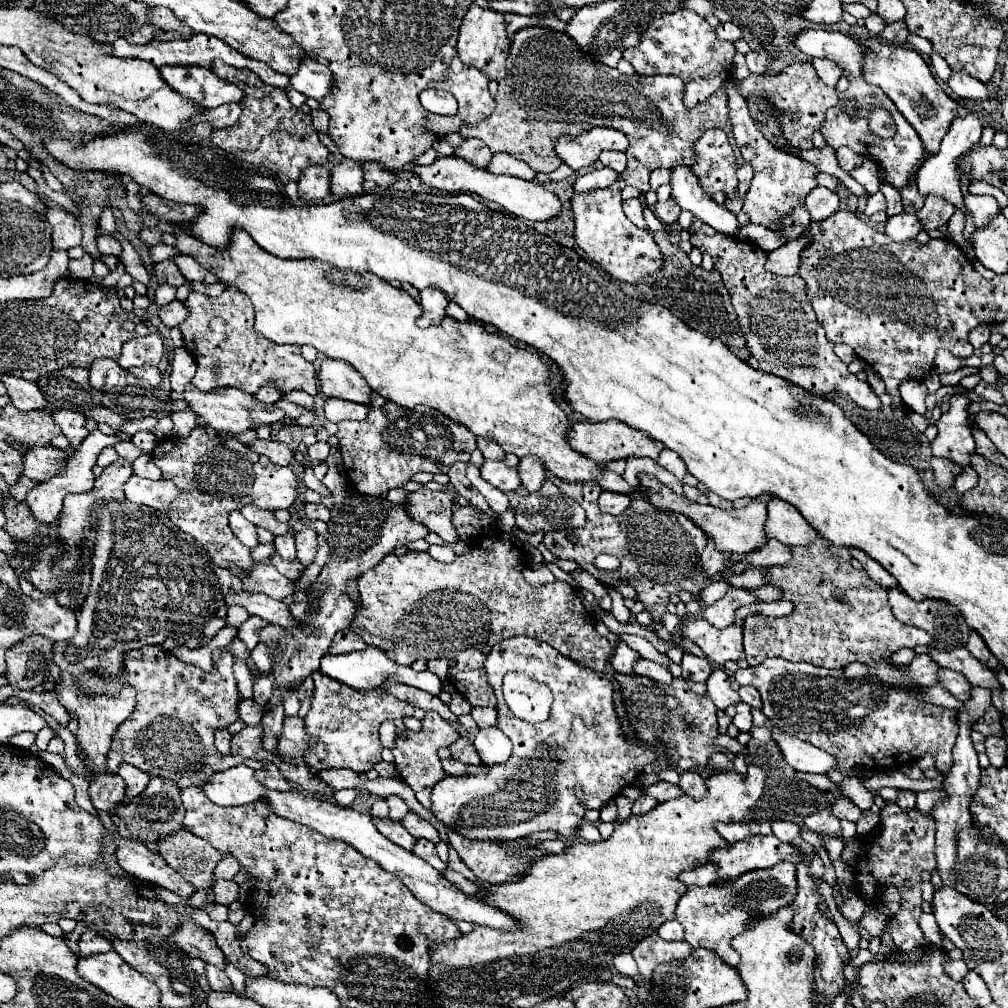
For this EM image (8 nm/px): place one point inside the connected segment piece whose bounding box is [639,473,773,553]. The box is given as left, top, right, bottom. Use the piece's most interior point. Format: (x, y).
(740, 530)

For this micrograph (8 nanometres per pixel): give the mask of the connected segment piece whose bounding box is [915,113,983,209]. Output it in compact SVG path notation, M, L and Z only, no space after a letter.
M969 113L969 117L965 117L965 119L955 119L953 121L951 129L947 131L947 135L941 141L939 153L935 157L929 157L923 163L923 167L917 171L917 175L915 175L915 185L919 189L919 195L923 195L923 197L935 195L935 197L941 197L941 199L949 201L951 205L957 205L957 207L965 209L965 205L963 205L963 193L961 193L961 185L959 185L959 163L957 161L963 155L967 155L973 149L973 145L979 143L981 131L983 131L981 121L973 113Z

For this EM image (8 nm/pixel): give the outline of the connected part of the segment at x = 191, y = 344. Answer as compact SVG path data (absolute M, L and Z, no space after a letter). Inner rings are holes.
M227 287L219 297L207 297L191 291L185 305L189 307L189 317L179 329L183 333L185 347L197 361L197 373L191 383L199 387L199 391L235 387L255 395L261 385L275 379L283 393L301 389L313 397L317 395L313 363L301 357L299 345L277 345L253 329L255 313L251 299L245 293L235 287ZM215 369L219 369L219 373L215 373Z

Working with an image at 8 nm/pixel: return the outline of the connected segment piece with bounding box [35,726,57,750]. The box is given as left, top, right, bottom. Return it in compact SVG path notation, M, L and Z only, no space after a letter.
M50 726L44 727L37 733L35 744L37 747L42 747L41 750L45 750L44 747L47 747L49 741L56 735L57 733Z

